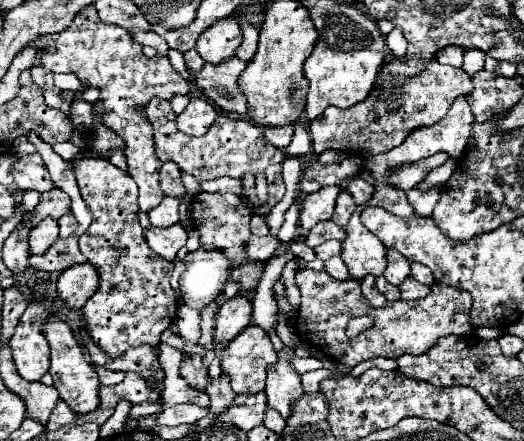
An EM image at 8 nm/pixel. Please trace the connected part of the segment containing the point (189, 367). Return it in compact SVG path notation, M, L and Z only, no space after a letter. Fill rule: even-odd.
M194 355L194 357L184 357L180 363L180 375L186 379L188 385L196 387L198 391L204 391L210 383L208 377L208 365L202 363L202 357Z

